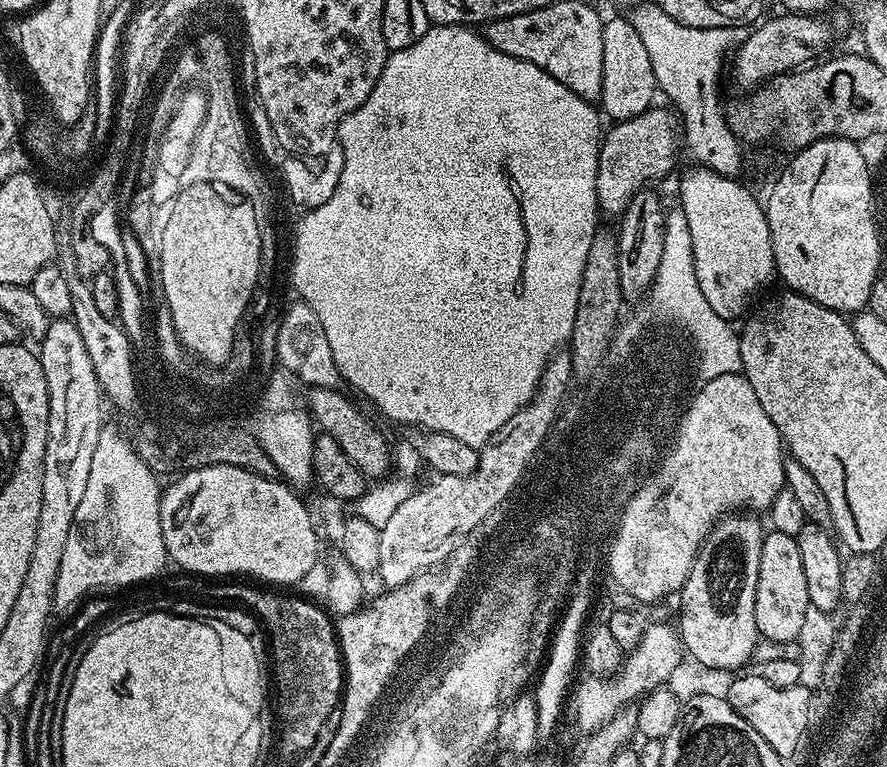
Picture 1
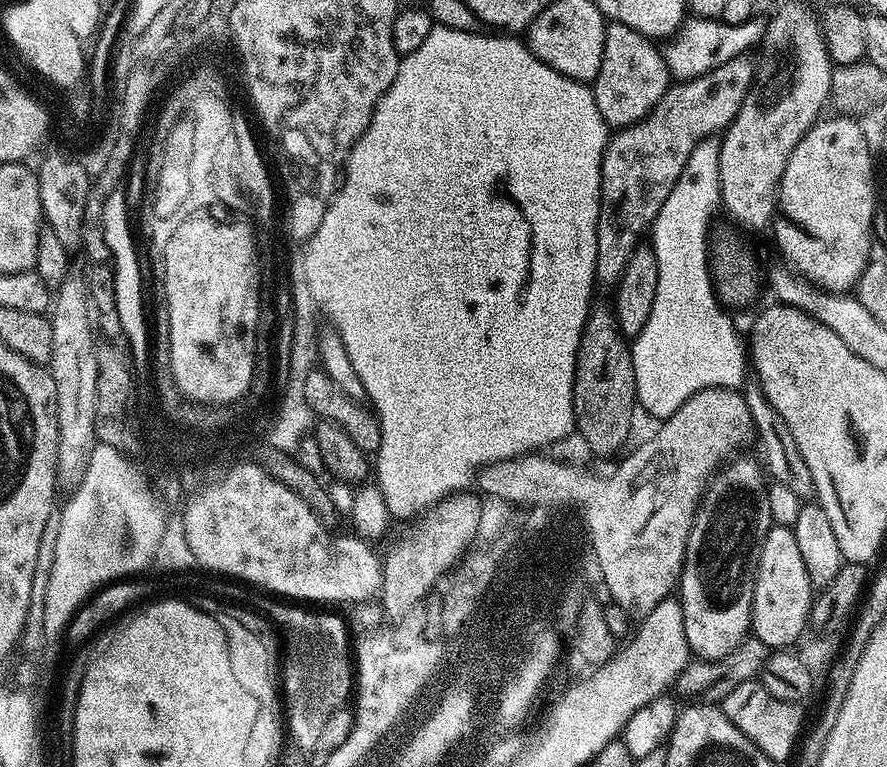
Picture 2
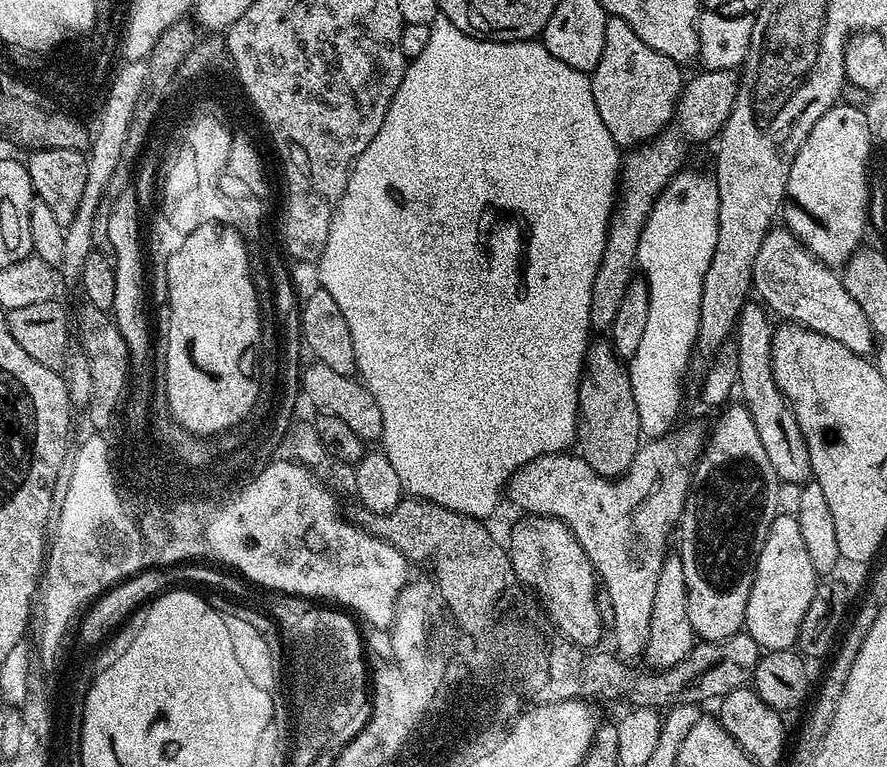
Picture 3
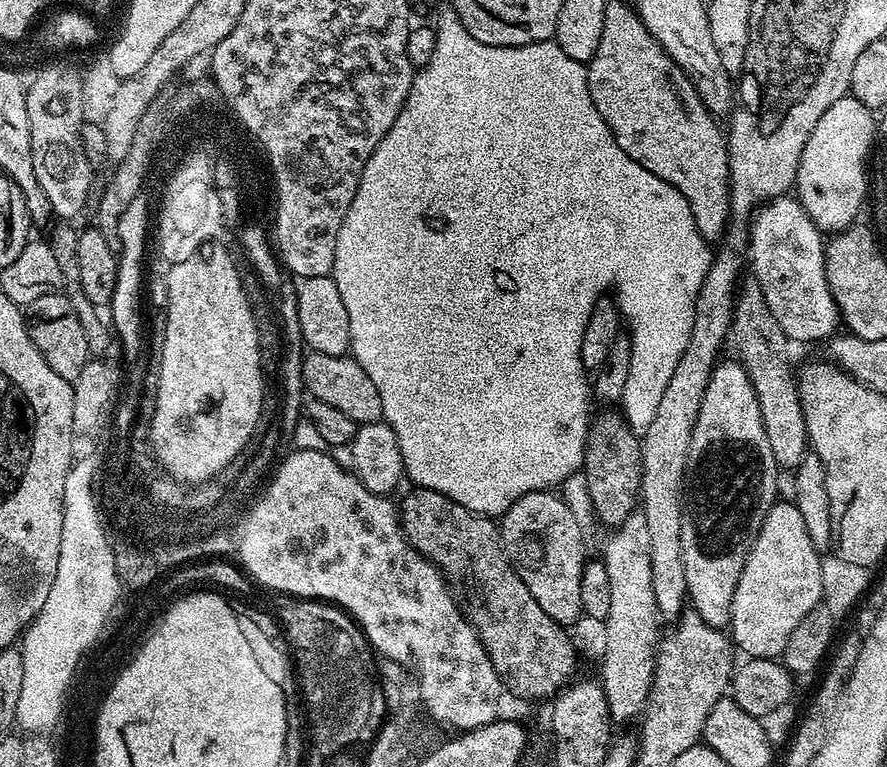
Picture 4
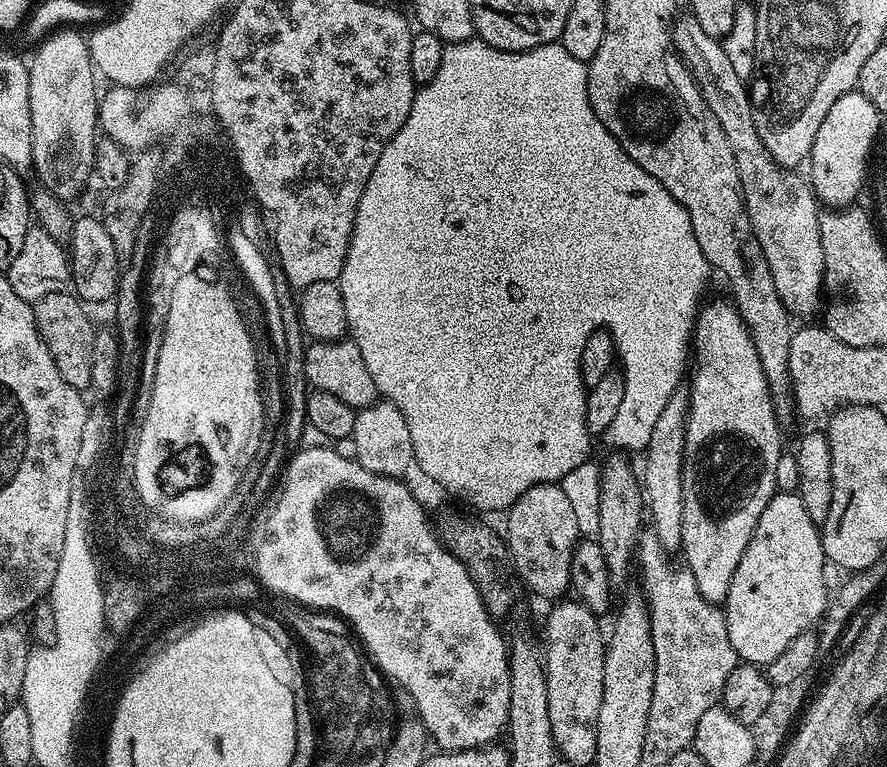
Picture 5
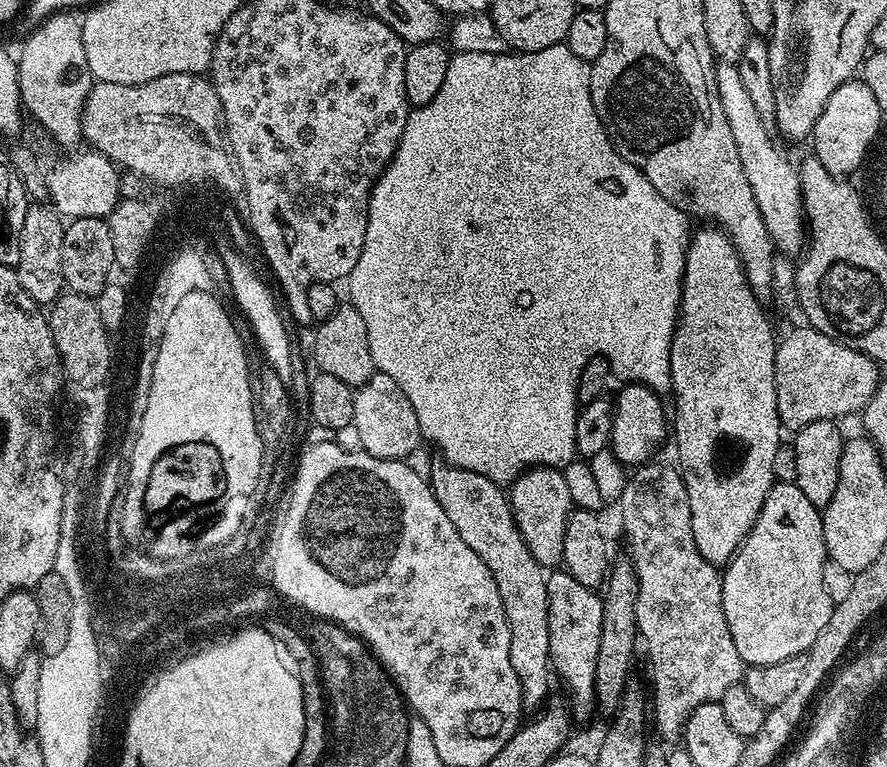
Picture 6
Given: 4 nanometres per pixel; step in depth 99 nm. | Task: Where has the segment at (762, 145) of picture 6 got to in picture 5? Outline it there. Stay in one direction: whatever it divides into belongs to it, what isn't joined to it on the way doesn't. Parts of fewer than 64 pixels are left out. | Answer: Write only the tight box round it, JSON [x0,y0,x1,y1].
[671,15,824,317]

